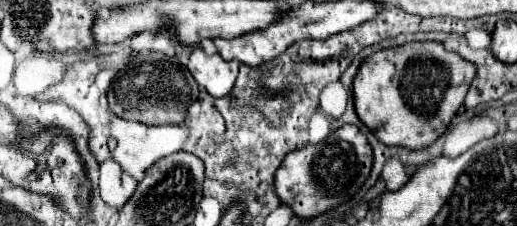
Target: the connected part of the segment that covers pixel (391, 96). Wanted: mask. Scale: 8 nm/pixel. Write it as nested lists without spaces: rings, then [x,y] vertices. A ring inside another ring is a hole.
[[[439,41],[405,43],[393,49],[375,51],[363,59],[353,81],[353,101],[359,119],[377,135],[381,143],[407,149],[425,149],[447,131],[457,109],[463,105],[475,75],[477,67],[471,61],[463,59],[459,53],[447,51]]]

